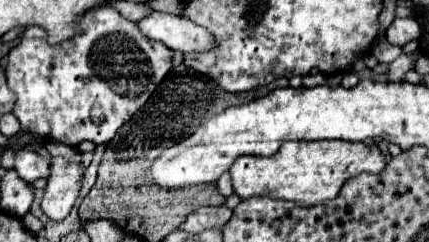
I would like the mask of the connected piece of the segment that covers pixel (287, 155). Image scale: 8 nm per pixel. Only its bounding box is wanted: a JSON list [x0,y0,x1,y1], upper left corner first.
[228,141,384,207]

